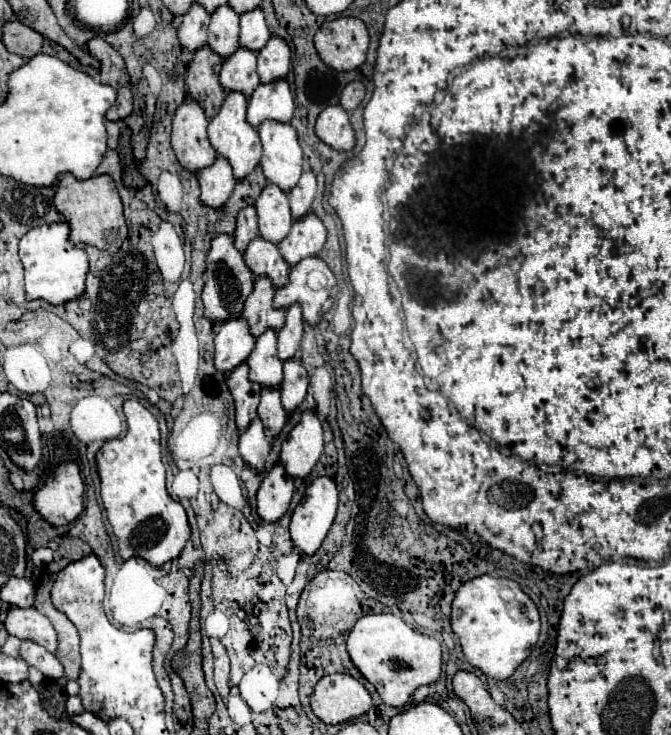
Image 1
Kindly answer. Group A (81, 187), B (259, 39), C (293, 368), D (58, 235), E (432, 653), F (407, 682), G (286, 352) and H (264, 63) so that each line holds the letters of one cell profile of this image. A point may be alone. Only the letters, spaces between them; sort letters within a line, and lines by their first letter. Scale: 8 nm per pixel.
A
B
C
D
E F
G
H

